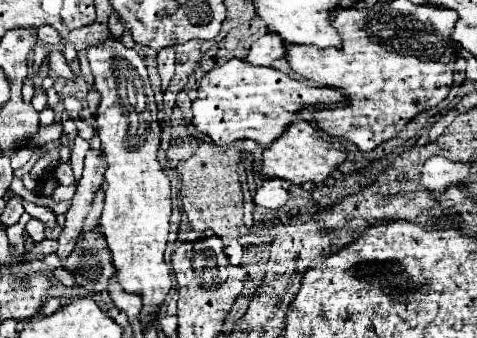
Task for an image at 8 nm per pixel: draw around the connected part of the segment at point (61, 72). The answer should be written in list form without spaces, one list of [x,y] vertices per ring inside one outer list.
[[[52,51],[52,53],[50,53],[50,59],[48,59],[48,65],[50,65],[50,71],[52,71],[54,75],[64,77],[64,79],[70,79],[70,81],[74,79],[74,73],[72,73],[72,69],[70,69],[70,65],[66,63],[66,59],[64,59],[62,53]]]

